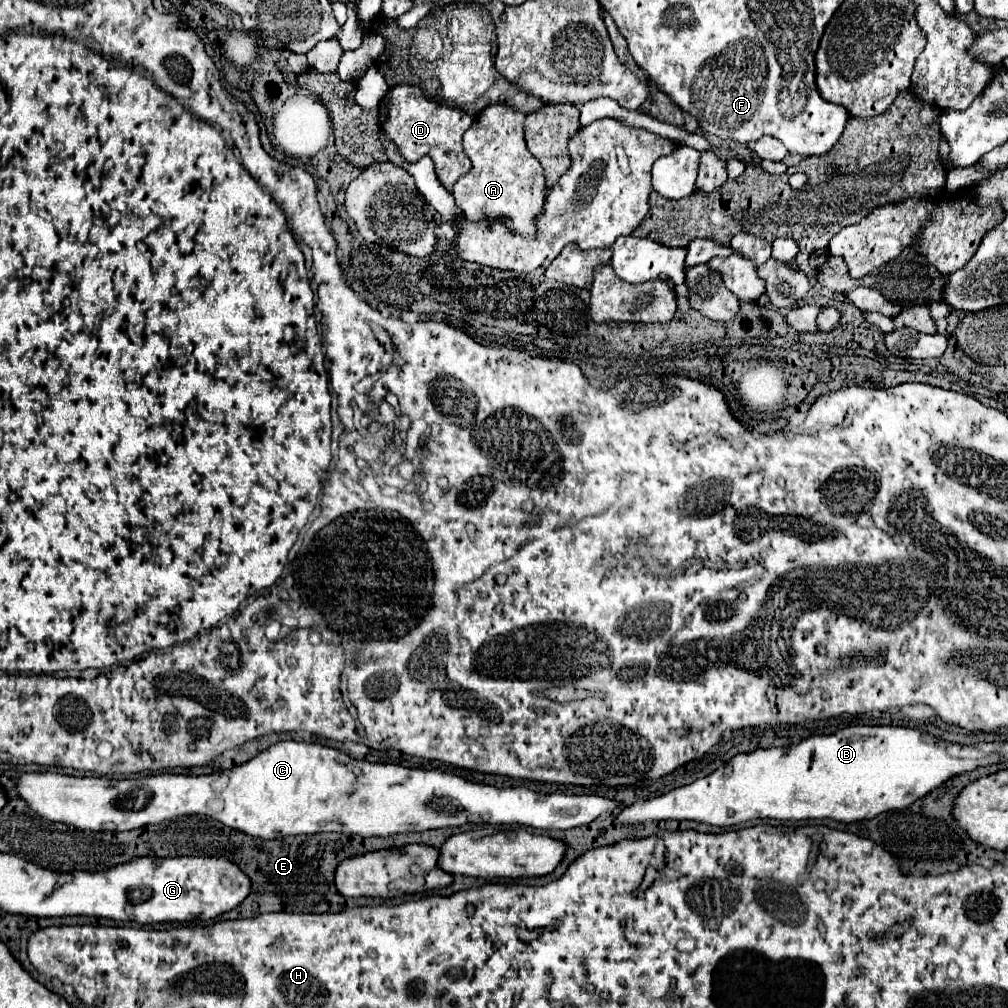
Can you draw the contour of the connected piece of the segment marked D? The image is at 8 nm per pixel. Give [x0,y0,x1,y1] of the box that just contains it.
[380,84,474,190]

